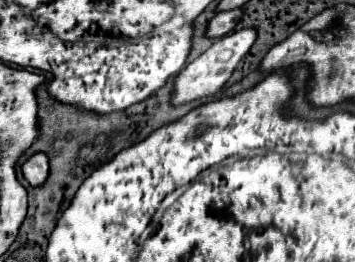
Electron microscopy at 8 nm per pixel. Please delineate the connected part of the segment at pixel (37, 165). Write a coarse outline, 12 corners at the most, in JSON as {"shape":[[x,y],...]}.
{"shape":[[34,153],[22,165],[30,185],[48,177],[48,157]]}

